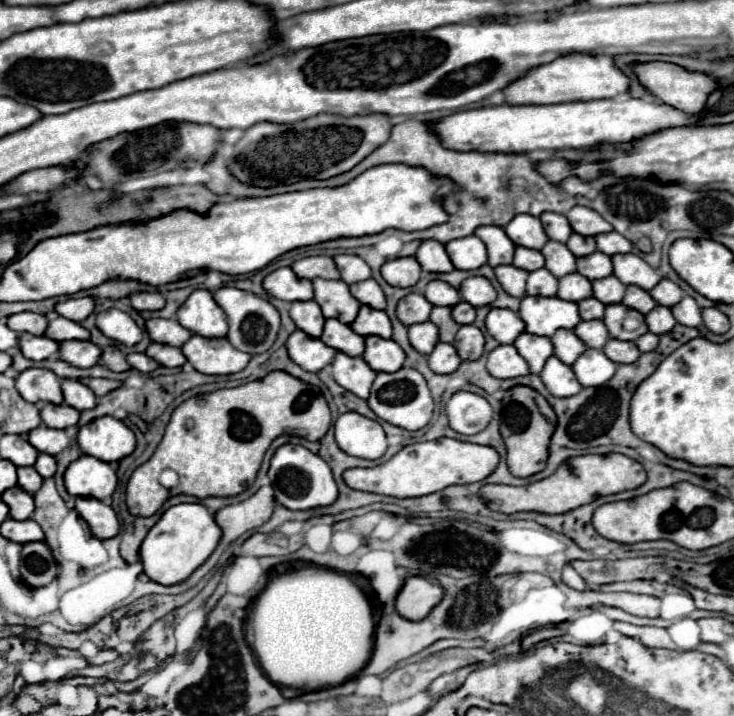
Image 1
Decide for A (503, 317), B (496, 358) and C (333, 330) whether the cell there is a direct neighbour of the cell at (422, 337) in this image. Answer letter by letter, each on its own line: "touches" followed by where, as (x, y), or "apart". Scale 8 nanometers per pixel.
A: apart
B: apart
C: apart

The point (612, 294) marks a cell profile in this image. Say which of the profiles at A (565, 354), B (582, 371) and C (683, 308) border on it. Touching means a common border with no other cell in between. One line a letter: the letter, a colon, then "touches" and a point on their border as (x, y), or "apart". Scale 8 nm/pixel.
A: apart
B: apart
C: apart

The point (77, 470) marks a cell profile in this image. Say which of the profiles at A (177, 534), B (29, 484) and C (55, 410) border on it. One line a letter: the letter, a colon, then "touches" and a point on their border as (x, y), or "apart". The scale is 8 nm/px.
A: apart
B: apart
C: apart

